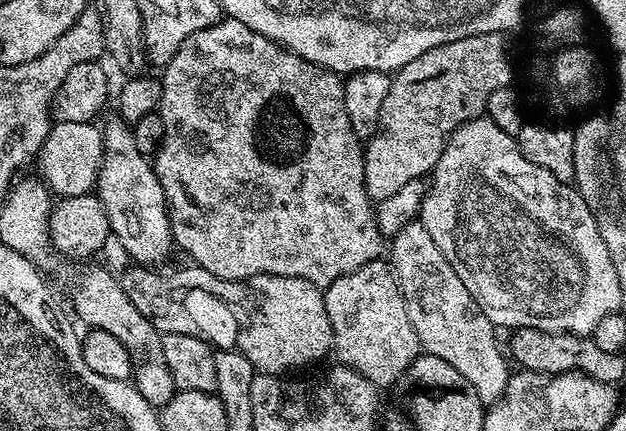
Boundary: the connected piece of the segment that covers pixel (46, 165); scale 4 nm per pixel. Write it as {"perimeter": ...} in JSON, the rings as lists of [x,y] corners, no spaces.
{"perimeter":[[[94,122],[55,123],[45,137],[37,156],[38,178],[51,190],[52,196],[90,195],[96,190],[103,160],[103,132]]]}

